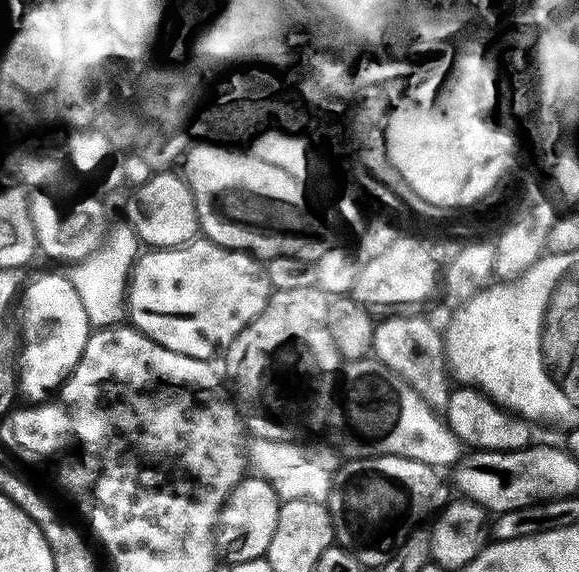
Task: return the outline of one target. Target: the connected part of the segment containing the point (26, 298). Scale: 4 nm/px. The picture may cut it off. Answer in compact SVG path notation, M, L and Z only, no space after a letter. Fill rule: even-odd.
M47 272L24 285L21 294L21 308L34 329L25 334L26 339L19 354L17 378L18 391L31 404L44 403L51 390L60 389L66 377L72 372L82 356L83 347L91 331L89 315L72 279L65 273Z

